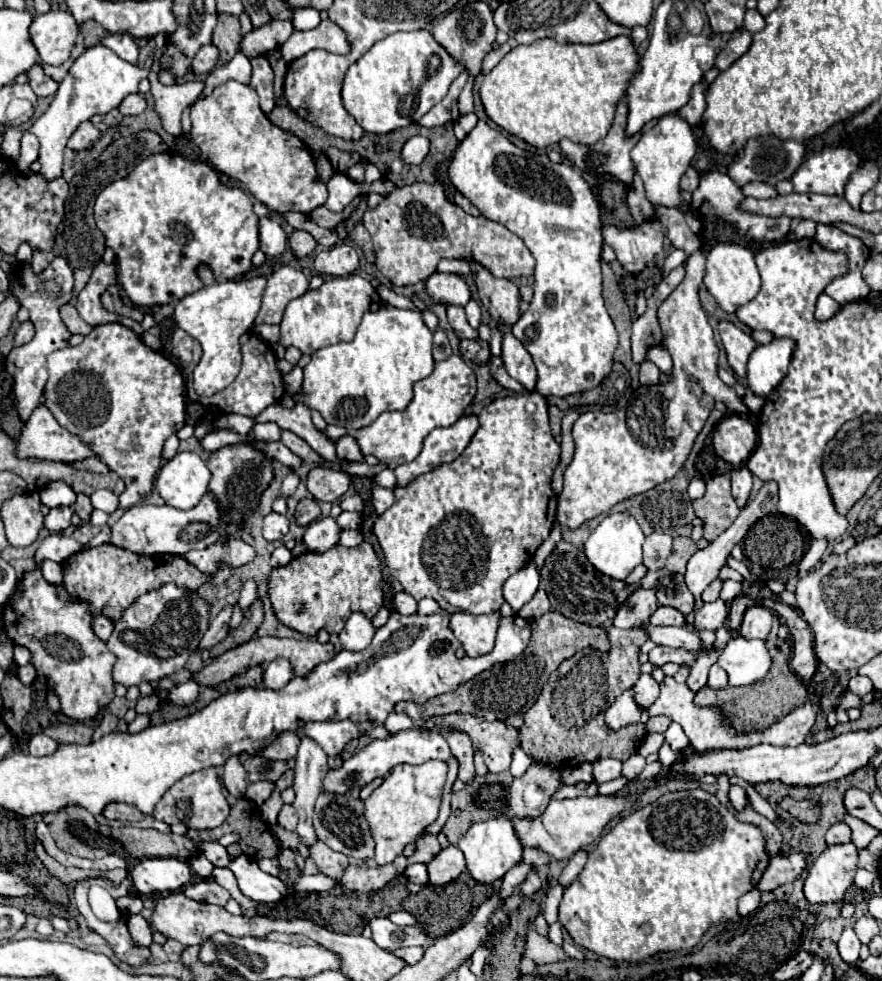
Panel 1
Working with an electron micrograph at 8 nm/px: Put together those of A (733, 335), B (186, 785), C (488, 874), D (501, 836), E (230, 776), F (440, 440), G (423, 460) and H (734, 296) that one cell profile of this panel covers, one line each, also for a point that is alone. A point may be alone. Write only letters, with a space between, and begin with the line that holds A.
A
B
C D
E
F G
H

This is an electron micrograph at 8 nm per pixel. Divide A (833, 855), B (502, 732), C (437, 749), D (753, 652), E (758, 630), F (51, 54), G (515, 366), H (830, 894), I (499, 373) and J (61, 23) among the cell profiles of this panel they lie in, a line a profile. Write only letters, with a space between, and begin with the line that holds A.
A H
B
C
D
E
F J
G
I

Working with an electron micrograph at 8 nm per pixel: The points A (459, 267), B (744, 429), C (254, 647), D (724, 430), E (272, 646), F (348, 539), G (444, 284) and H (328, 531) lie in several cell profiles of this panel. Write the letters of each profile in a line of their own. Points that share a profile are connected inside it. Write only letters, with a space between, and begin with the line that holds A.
A
B D
C E
F
G
H

